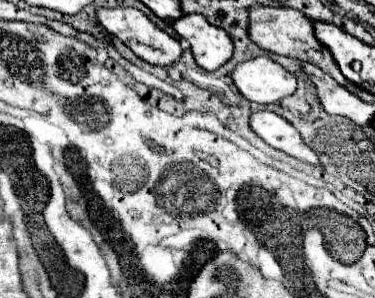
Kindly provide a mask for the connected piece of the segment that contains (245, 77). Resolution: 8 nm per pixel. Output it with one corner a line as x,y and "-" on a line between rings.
265,55
241,61
233,69
233,81
245,99
261,105
275,103
297,89
295,77

